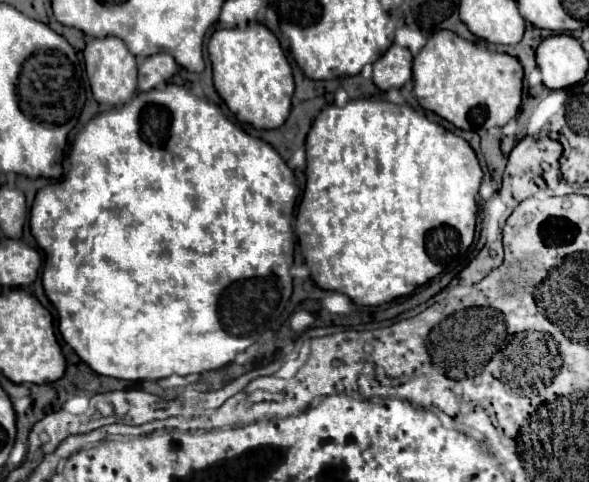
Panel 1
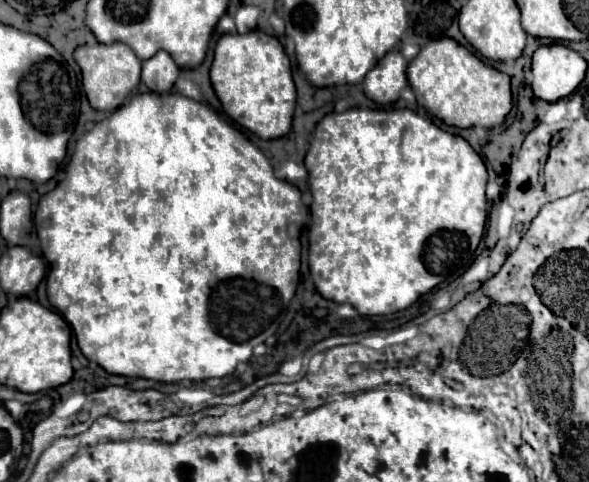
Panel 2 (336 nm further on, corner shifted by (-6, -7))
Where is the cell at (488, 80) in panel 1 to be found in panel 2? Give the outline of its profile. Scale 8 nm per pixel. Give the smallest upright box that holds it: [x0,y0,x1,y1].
[406,37,512,127]

